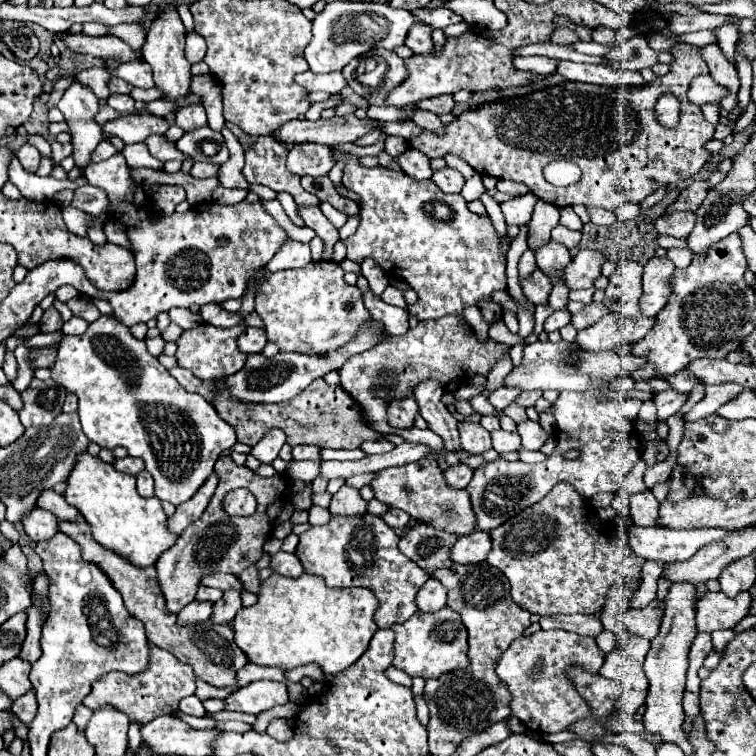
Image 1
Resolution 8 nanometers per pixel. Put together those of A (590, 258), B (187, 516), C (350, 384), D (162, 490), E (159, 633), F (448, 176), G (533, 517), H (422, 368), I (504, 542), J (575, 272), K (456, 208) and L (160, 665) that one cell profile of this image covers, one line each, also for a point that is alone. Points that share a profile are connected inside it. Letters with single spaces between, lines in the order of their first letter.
A J
B
C H
D
E
F
G I
K
L

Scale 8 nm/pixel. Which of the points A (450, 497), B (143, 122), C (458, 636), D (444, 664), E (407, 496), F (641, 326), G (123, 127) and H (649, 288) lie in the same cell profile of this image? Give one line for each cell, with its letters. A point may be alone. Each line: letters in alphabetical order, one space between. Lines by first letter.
A E
B G
C D
F
H

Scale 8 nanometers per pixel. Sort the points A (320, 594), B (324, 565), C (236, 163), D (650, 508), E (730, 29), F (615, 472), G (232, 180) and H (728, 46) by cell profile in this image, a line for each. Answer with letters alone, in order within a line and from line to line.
A
B
C G
D
E H
F

